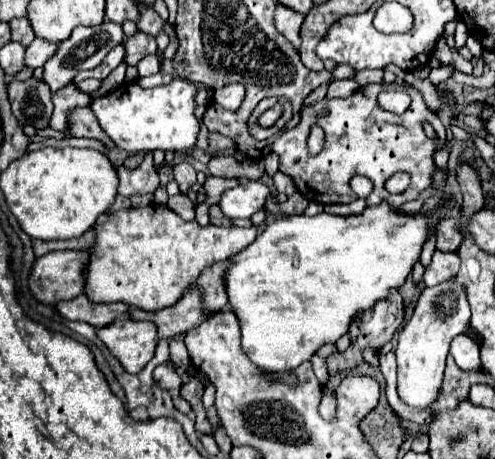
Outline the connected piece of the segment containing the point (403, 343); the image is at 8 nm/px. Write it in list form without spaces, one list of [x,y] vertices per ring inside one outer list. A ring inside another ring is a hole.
[[[446,281],[438,287],[422,291],[414,315],[402,329],[394,351],[398,361],[398,397],[402,403],[416,409],[430,409],[436,403],[444,379],[450,343],[456,335],[462,335],[468,329],[470,305],[466,301],[464,287],[458,287],[458,283],[454,281]]]

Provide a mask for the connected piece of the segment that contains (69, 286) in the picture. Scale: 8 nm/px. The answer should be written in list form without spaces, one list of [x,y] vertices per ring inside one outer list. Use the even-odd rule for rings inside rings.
[[[52,251],[36,259],[30,273],[30,291],[42,303],[56,305],[86,291],[88,251]]]

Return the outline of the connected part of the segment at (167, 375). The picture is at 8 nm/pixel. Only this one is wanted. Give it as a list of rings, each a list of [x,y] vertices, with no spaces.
[[[166,361],[162,365],[158,365],[154,369],[154,381],[162,387],[162,389],[176,389],[182,385],[180,375],[176,373],[176,365],[172,361]]]

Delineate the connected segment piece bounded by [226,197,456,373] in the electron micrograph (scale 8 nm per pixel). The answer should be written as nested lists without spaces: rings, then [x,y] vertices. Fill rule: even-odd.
[[[442,197],[434,209],[406,215],[382,201],[380,205],[366,207],[358,215],[292,215],[280,217],[266,225],[256,241],[232,259],[232,267],[226,271],[228,301],[242,325],[242,349],[246,355],[266,371],[292,373],[304,361],[312,359],[322,345],[334,345],[342,335],[348,333],[350,323],[358,315],[386,299],[392,289],[402,287],[406,277],[412,273],[414,263],[422,255],[424,243],[430,235],[436,235],[436,225],[434,229],[430,227],[432,217],[438,215],[440,221],[454,207],[454,197]]]

